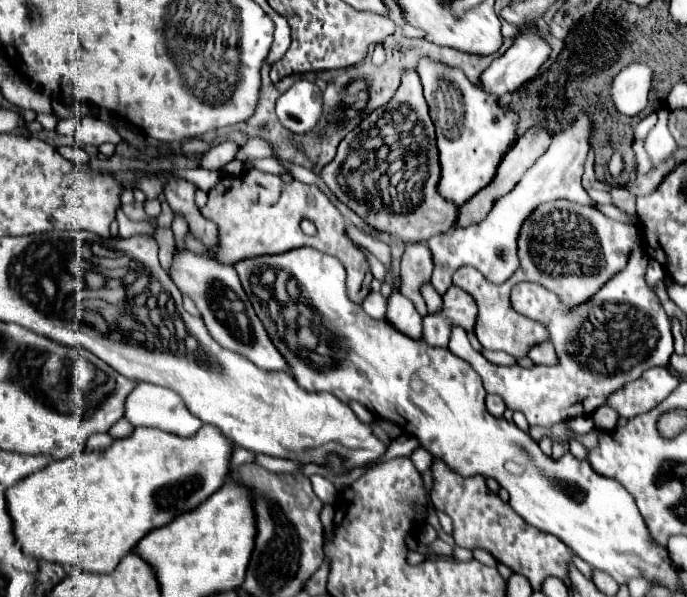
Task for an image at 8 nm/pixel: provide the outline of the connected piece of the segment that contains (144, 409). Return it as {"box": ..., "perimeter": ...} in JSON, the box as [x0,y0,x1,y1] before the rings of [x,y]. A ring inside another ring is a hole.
{"box":[124,383,203,437],"perimeter":[[[138,383],[136,389],[132,389],[132,393],[126,397],[124,419],[128,419],[134,427],[156,427],[168,433],[176,433],[180,437],[192,437],[203,425],[198,417],[188,413],[178,393],[172,393],[170,389],[164,389],[152,383]]]}

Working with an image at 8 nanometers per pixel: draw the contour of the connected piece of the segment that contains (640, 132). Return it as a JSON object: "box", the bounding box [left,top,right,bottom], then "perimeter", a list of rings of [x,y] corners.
{"box":[634,113,658,139],"perimeter":[[[650,113],[650,115],[646,115],[638,125],[636,125],[636,131],[634,131],[634,137],[636,139],[646,139],[646,135],[648,135],[648,131],[656,125],[656,121],[658,121],[658,117],[656,117],[656,113]]]}

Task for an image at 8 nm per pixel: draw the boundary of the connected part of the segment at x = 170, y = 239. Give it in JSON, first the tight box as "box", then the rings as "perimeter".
{"box":[154,228,175,273],"perimeter":[[[157,228],[154,237],[159,246],[159,261],[163,269],[169,273],[172,265],[172,251],[175,246],[174,234],[171,228]]]}

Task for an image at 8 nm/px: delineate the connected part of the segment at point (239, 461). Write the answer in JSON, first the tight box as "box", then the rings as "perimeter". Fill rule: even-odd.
{"box":[232,447,254,467],"perimeter":[[[234,447],[234,455],[232,455],[232,467],[244,465],[244,463],[252,463],[252,461],[254,461],[254,455],[252,455],[252,453],[248,453],[246,449]]]}

